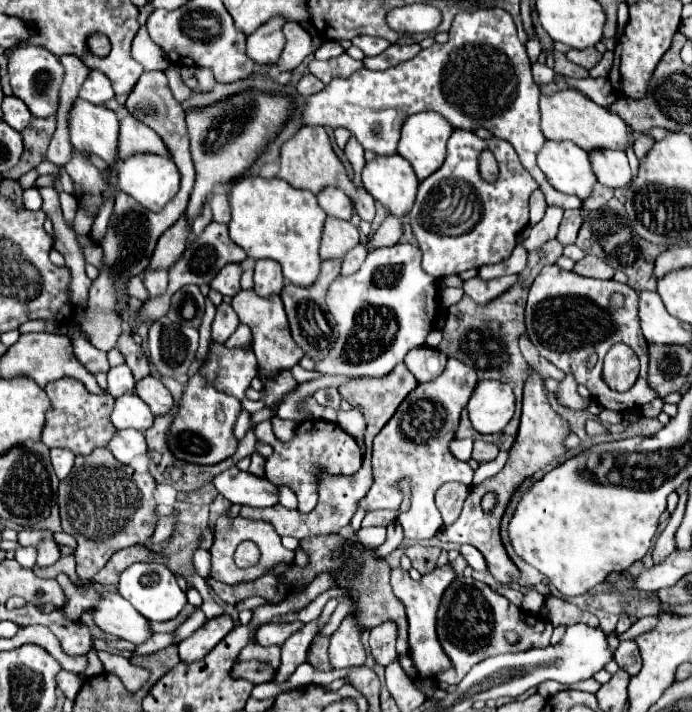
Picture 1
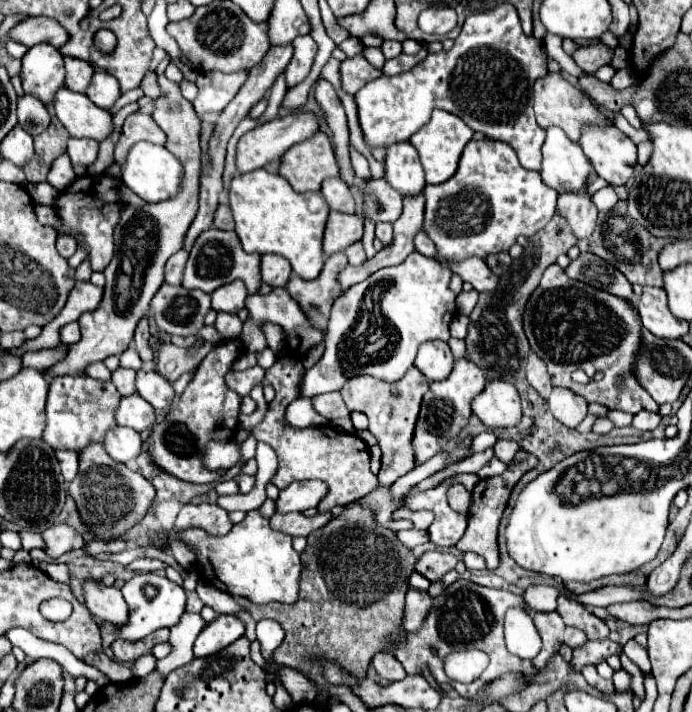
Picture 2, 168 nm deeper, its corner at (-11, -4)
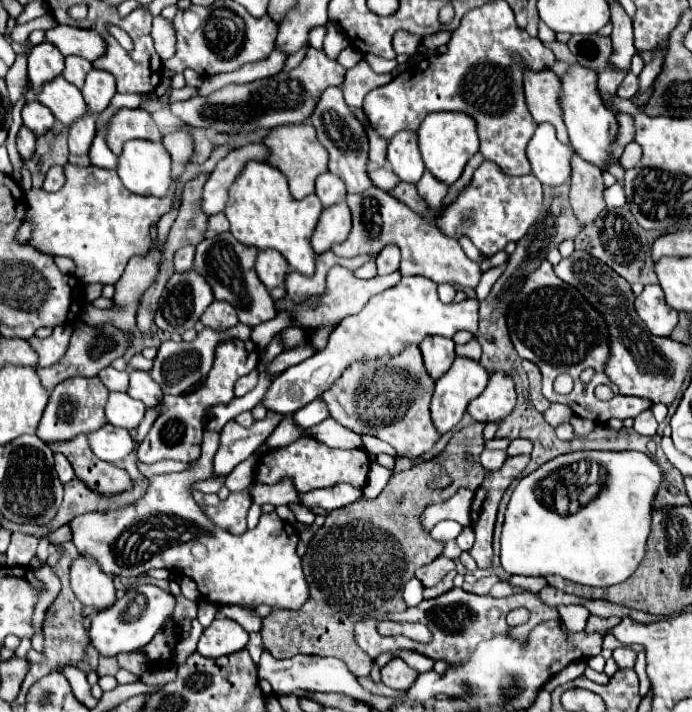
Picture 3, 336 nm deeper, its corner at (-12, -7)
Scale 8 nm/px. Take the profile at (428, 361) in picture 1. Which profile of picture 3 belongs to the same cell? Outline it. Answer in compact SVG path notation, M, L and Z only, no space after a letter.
M426 337L420 343L420 351L432 379L438 379L440 375L444 375L456 357L454 341L446 337Z

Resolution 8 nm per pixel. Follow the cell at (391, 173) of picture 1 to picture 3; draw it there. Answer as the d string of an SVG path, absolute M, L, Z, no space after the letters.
M396 133L392 141L388 141L388 161L394 173L404 183L418 183L424 173L424 163L418 149L418 135L416 133Z

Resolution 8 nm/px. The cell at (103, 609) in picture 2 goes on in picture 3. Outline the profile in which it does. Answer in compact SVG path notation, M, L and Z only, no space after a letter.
M78 555L70 565L70 587L82 605L98 609L112 607L116 601L116 589L112 577L106 575L94 557Z

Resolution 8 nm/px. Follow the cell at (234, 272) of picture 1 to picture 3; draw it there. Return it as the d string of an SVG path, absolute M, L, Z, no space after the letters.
M214 301L204 311L200 321L204 323L204 327L210 327L214 331L226 331L238 323L238 317L236 317L236 311L232 305L228 305L226 301Z

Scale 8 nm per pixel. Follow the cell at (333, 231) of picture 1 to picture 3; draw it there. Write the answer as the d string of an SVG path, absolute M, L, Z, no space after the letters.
M346 203L324 207L320 221L312 233L312 249L316 253L328 251L332 245L342 243L352 229L352 219L350 219L350 209Z

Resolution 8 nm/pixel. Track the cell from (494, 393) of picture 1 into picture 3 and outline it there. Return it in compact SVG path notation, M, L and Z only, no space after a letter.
M492 373L488 387L476 397L472 403L468 403L468 413L474 421L490 423L500 421L512 413L516 405L516 389L512 377L506 373Z

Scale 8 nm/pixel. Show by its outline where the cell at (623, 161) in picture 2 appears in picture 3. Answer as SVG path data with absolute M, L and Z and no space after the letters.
M578 63L568 65L566 73L560 77L560 109L562 109L562 119L568 129L570 145L572 149L584 157L586 161L602 167L602 163L610 155L610 143L616 137L616 117L604 107L600 93L598 93L598 73L582 67Z

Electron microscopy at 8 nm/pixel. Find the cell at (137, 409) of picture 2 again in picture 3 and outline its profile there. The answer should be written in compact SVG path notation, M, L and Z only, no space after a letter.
M110 393L104 411L106 411L108 423L132 431L142 421L146 407L142 401L136 401L132 397L128 397L126 393Z

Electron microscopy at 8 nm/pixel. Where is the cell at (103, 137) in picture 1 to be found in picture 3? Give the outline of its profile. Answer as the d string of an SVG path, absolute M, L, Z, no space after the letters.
M64 77L48 81L48 85L44 85L40 93L36 93L36 101L46 105L52 111L52 115L64 125L72 125L88 111L80 89L68 83Z

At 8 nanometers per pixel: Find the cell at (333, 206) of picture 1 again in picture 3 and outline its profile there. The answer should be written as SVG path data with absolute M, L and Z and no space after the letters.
M326 171L316 179L316 195L324 207L330 207L330 205L346 199L346 187L340 181L340 177Z

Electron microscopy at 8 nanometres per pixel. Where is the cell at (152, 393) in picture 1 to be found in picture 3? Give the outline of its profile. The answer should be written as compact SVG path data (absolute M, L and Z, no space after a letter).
M130 371L128 395L142 401L146 407L156 407L160 405L162 389L146 371Z

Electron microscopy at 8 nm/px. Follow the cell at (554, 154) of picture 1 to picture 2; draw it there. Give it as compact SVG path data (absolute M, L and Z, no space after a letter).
M555 126L547 128L541 166L543 182L555 188L559 194L565 194L583 190L593 174L595 170L581 146L571 142L563 130Z

